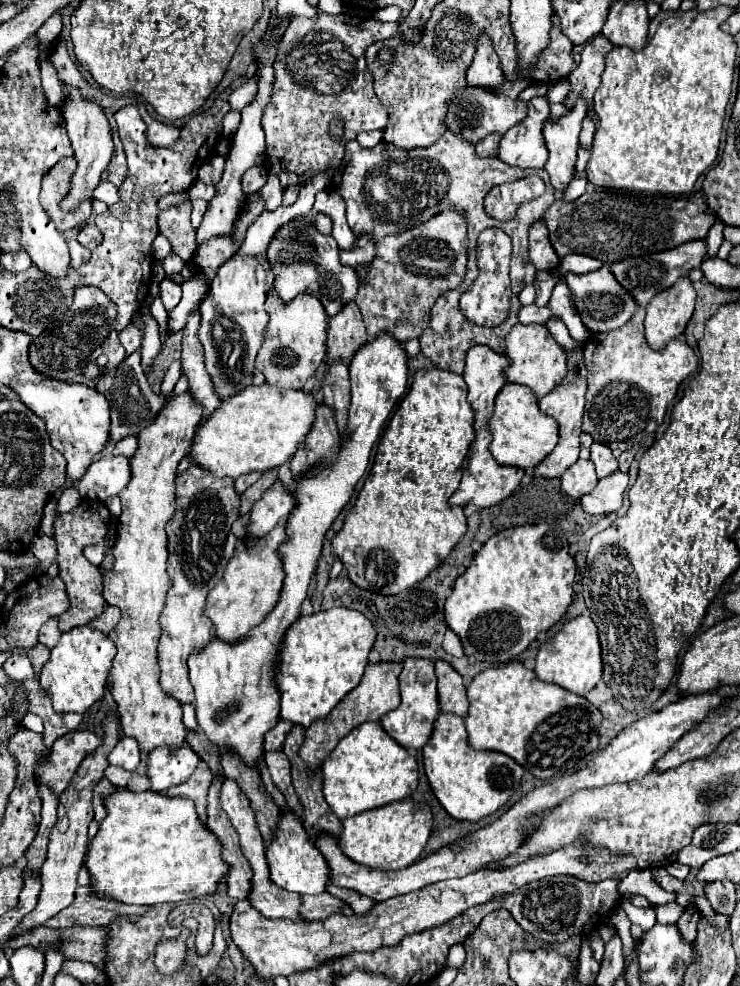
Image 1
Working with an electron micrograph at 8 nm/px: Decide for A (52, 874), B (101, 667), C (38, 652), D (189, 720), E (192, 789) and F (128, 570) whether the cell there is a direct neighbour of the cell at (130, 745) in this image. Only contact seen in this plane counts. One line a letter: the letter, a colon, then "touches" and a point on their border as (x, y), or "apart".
A: touches (112, 750)
B: apart
C: apart
D: apart
E: apart
F: touches (134, 739)

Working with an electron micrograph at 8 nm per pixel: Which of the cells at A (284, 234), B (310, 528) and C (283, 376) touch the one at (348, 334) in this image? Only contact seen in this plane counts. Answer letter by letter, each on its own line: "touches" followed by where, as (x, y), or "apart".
A: touches (341, 309)
B: touches (356, 352)
C: touches (326, 338)

